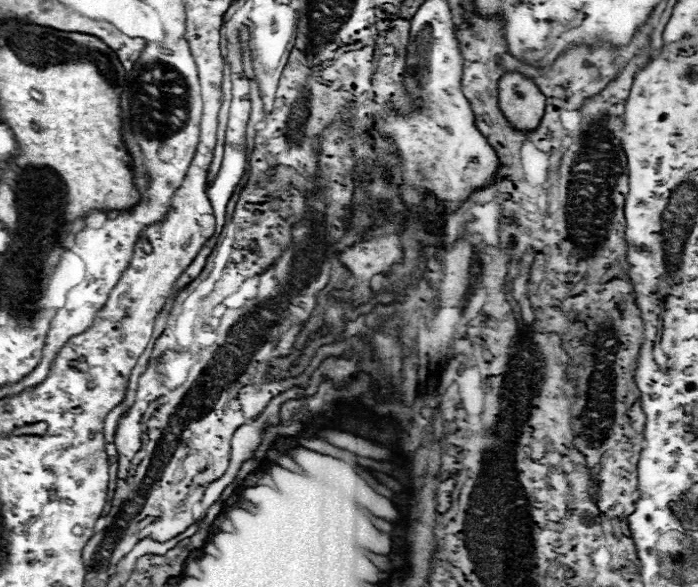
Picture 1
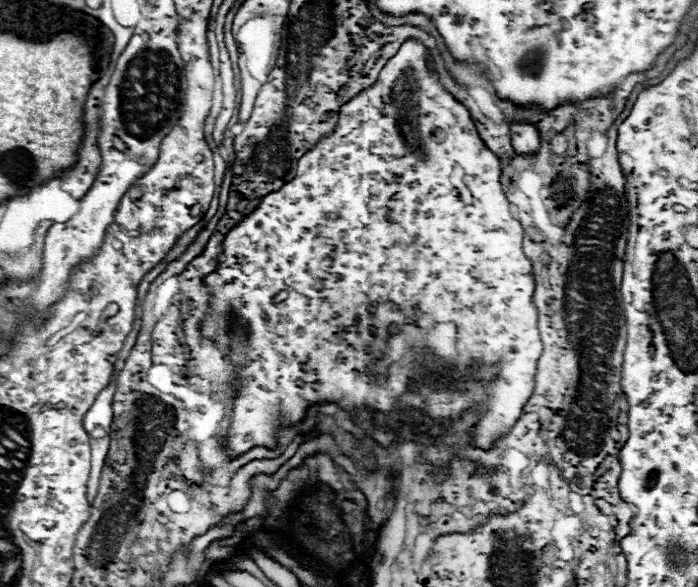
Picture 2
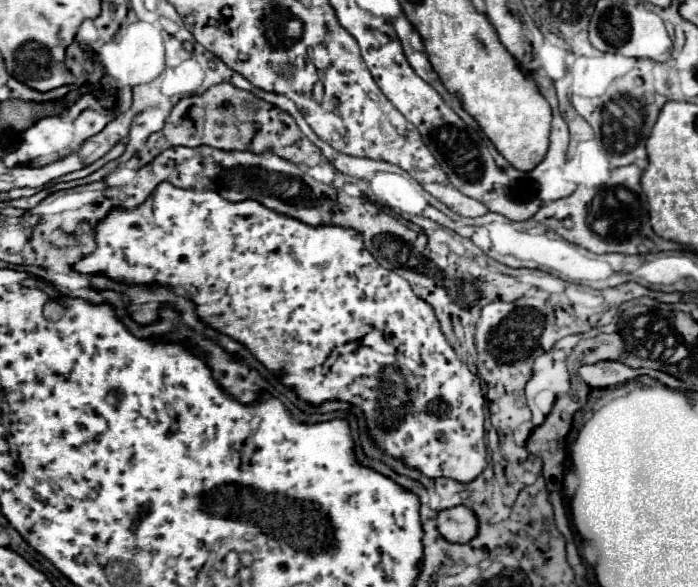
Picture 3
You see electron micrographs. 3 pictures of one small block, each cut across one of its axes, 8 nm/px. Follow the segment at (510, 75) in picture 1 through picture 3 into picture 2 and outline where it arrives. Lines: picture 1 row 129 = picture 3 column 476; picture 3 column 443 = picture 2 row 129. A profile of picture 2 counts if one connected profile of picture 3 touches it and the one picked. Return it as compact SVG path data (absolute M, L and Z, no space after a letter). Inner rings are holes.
M510 124L510 138L512 138L512 146L514 150L518 150L518 154L538 154L540 150L540 134L532 124Z

